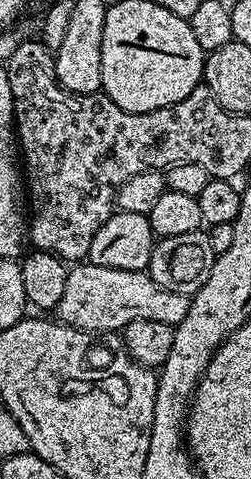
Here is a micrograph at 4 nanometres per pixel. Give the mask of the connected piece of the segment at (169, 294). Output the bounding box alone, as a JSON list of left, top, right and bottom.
[57,263,191,335]

